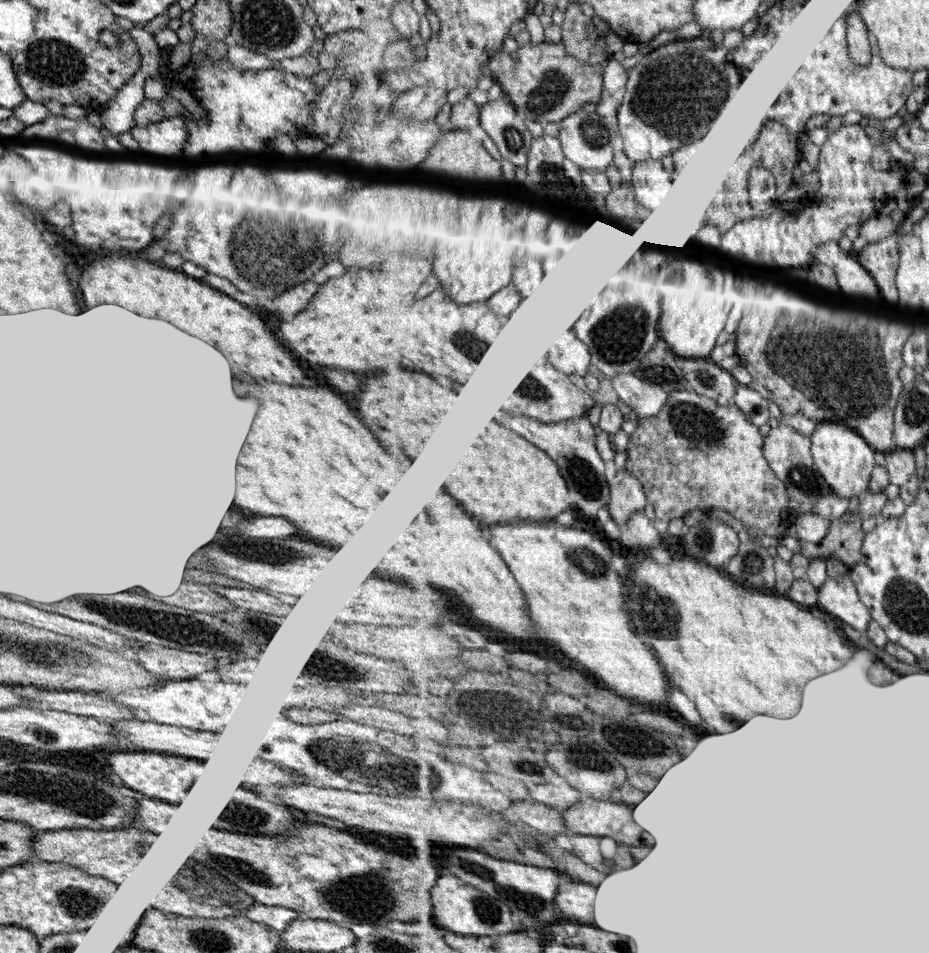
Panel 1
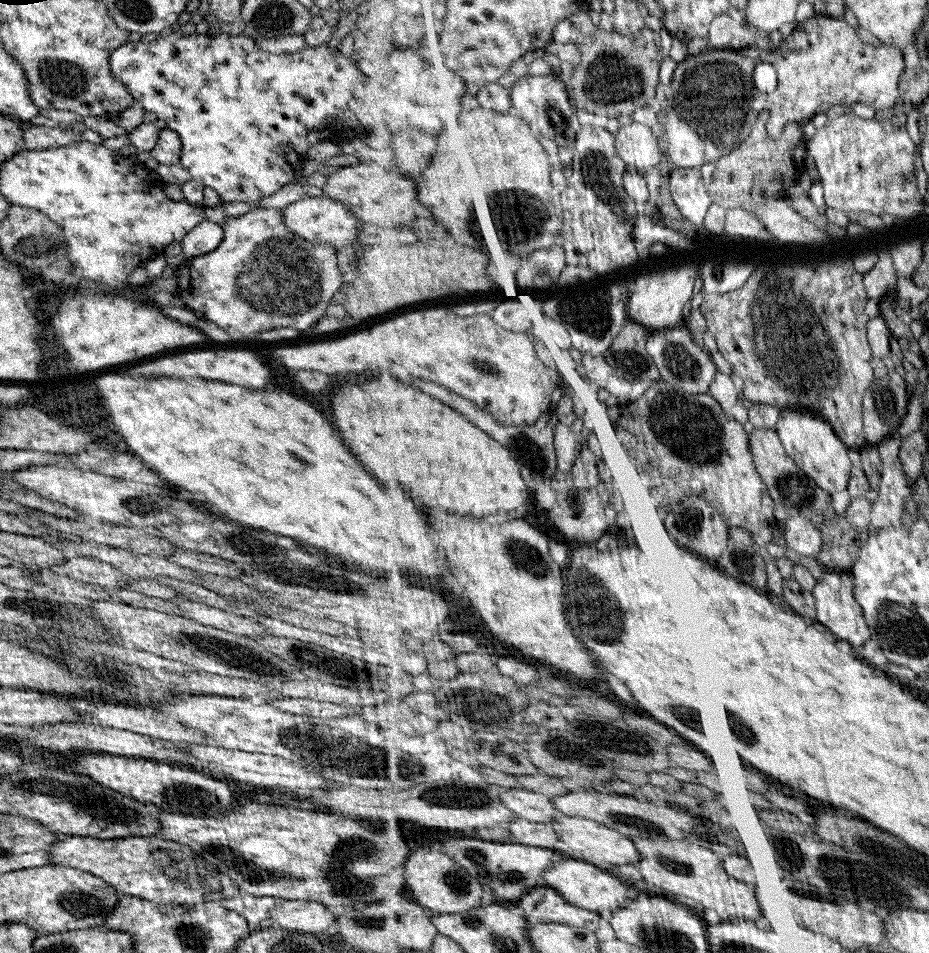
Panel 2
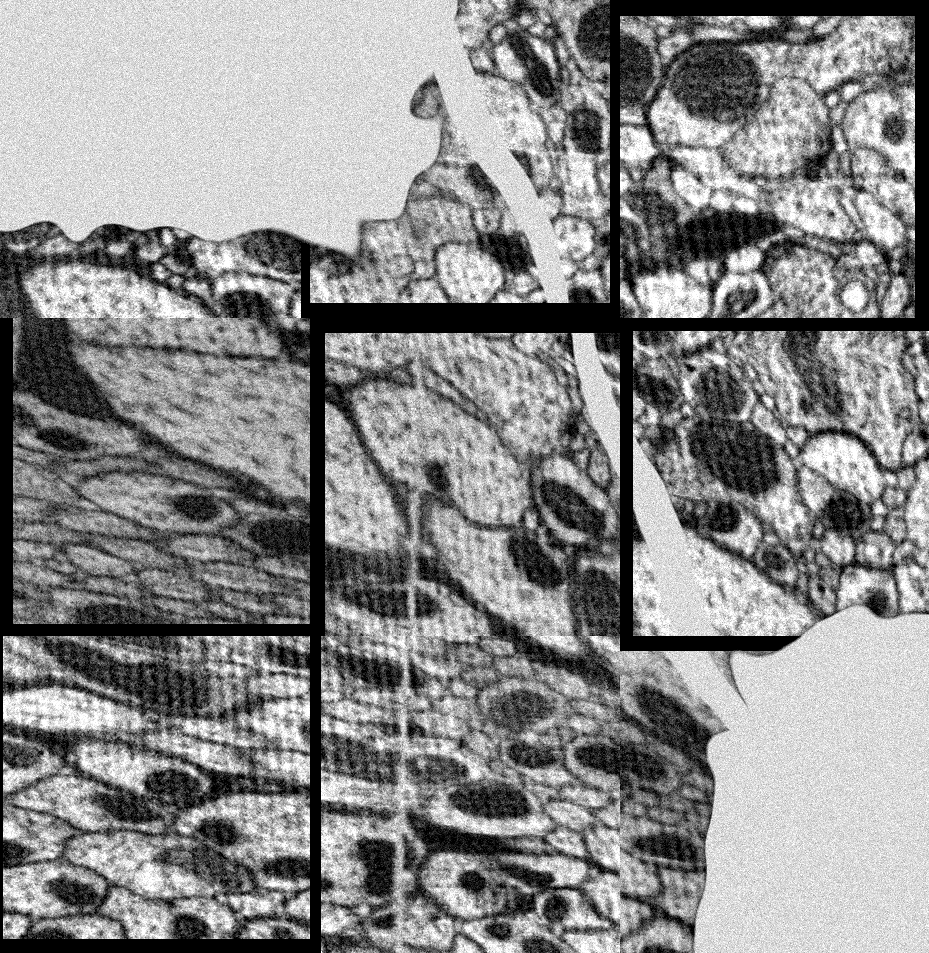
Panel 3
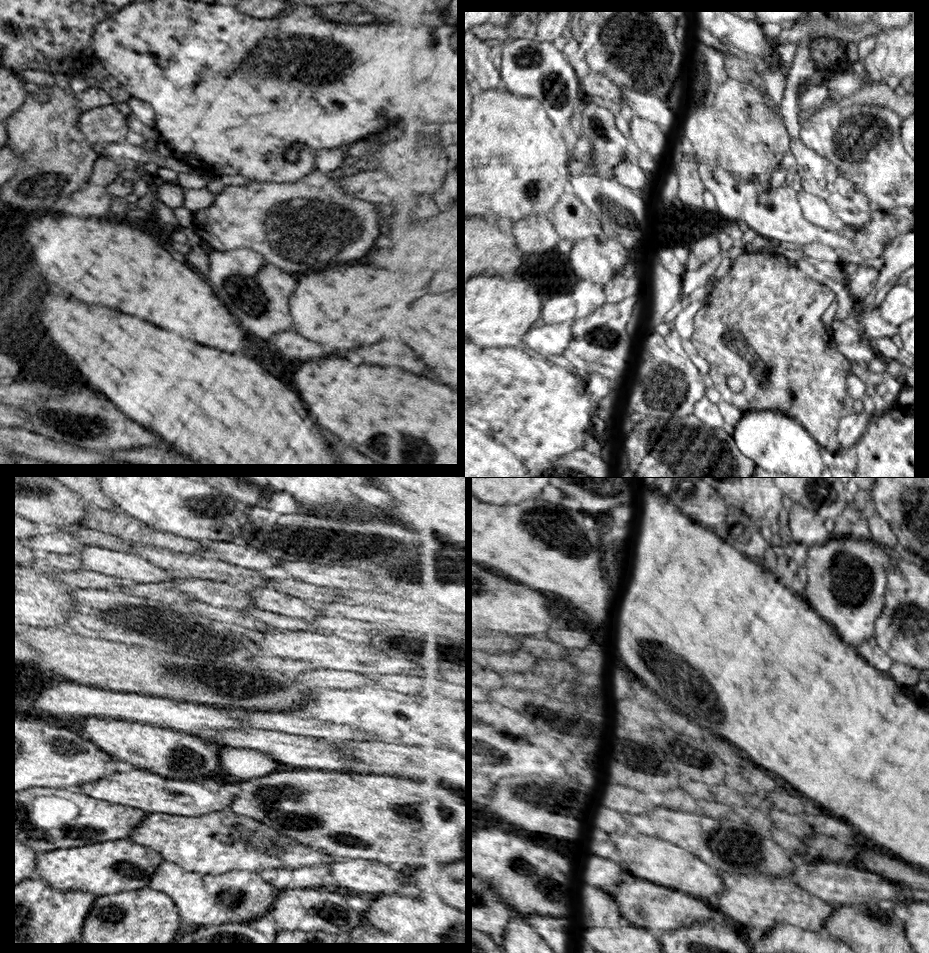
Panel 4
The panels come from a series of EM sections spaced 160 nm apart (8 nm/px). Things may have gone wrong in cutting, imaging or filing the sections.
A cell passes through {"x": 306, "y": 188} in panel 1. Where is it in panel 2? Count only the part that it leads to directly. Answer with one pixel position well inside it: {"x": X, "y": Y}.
{"x": 319, "y": 220}

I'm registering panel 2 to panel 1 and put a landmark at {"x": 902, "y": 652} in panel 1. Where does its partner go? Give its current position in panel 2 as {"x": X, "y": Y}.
{"x": 899, "y": 669}

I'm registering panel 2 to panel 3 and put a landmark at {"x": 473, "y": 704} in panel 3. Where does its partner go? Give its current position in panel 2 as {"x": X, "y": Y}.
{"x": 460, "y": 701}

